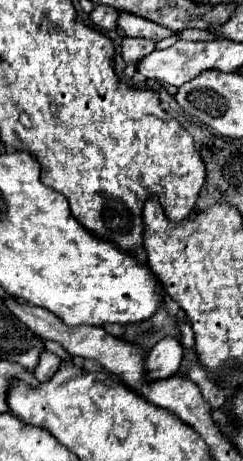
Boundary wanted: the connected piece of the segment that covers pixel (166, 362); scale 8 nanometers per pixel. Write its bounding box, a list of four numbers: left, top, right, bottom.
[146,336,182,380]

